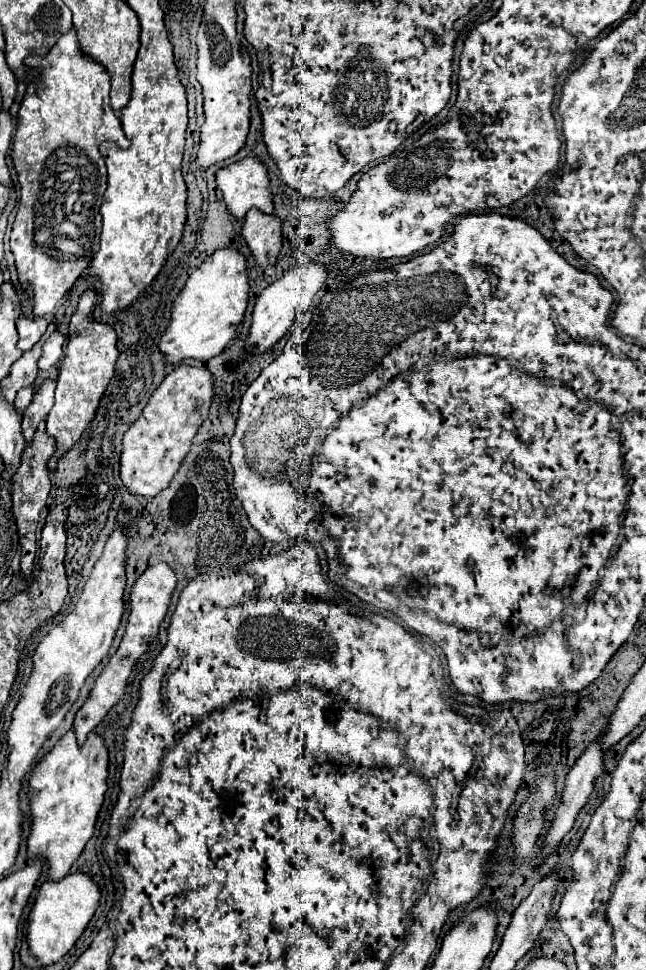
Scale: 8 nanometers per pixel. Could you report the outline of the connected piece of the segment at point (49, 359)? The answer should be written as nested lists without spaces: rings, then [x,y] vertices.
[[[53,332],[45,344],[43,344],[43,352],[37,360],[39,370],[49,370],[53,366],[59,366],[61,356],[63,356],[63,346],[65,346],[65,338],[59,332]]]

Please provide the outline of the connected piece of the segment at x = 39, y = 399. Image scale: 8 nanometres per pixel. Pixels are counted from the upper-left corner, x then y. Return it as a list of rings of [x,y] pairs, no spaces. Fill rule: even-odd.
[[[45,378],[39,388],[33,394],[31,404],[23,412],[23,436],[25,440],[31,440],[37,424],[47,418],[51,406],[53,406],[53,390],[55,390],[55,380]]]

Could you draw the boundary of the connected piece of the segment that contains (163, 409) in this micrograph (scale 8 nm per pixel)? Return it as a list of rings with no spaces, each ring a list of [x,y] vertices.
[[[187,364],[177,366],[159,388],[151,394],[141,416],[131,424],[121,440],[119,476],[133,496],[155,496],[169,486],[183,456],[191,448],[197,426],[203,424],[213,398],[213,380],[207,368],[193,368]]]

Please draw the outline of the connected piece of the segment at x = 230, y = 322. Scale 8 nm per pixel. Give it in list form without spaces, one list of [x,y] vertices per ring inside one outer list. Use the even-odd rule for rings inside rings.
[[[233,248],[213,252],[195,272],[189,274],[183,290],[177,294],[171,320],[159,338],[159,352],[165,362],[181,364],[185,360],[201,360],[223,352],[223,348],[237,336],[237,324],[243,320],[249,298],[245,258]]]

